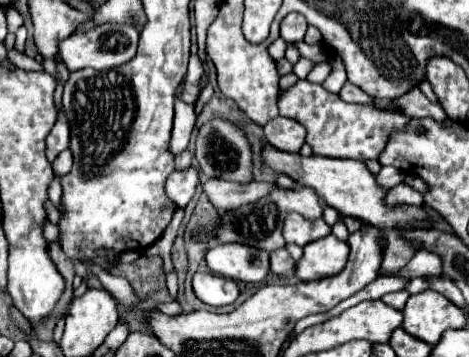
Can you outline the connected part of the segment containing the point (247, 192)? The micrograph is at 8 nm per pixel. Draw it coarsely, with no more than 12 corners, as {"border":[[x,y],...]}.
{"border":[[209,179],[203,185],[211,203],[223,211],[255,203],[275,183],[247,185]]}

